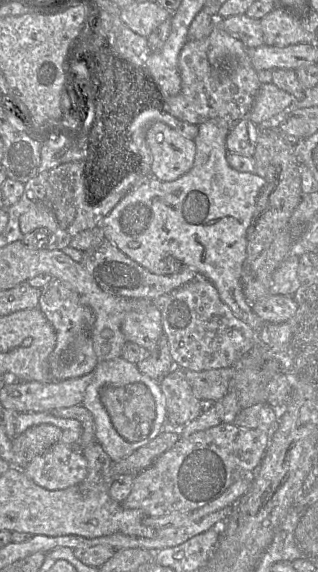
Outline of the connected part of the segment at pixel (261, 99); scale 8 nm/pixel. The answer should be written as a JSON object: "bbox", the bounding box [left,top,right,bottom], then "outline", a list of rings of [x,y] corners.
{"bbox":[248,83,295,125],"outline":[[[274,83],[262,84],[248,119],[256,125],[274,123],[282,114],[292,107],[295,98],[281,90]]]}

